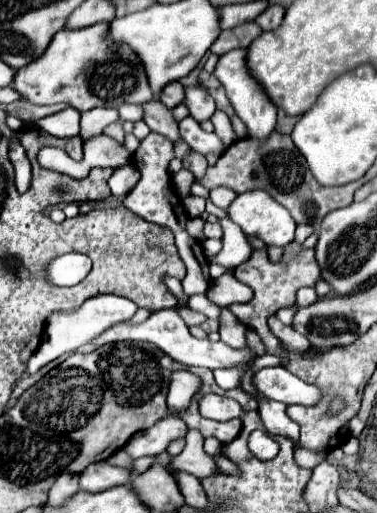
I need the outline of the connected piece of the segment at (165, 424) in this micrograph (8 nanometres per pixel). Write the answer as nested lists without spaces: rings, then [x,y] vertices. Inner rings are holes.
[[[171,415],[155,423],[151,429],[143,433],[135,433],[135,437],[131,437],[131,441],[125,445],[125,451],[133,459],[139,459],[145,455],[159,455],[167,449],[171,441],[181,439],[185,435],[187,435],[187,425],[179,417]]]

